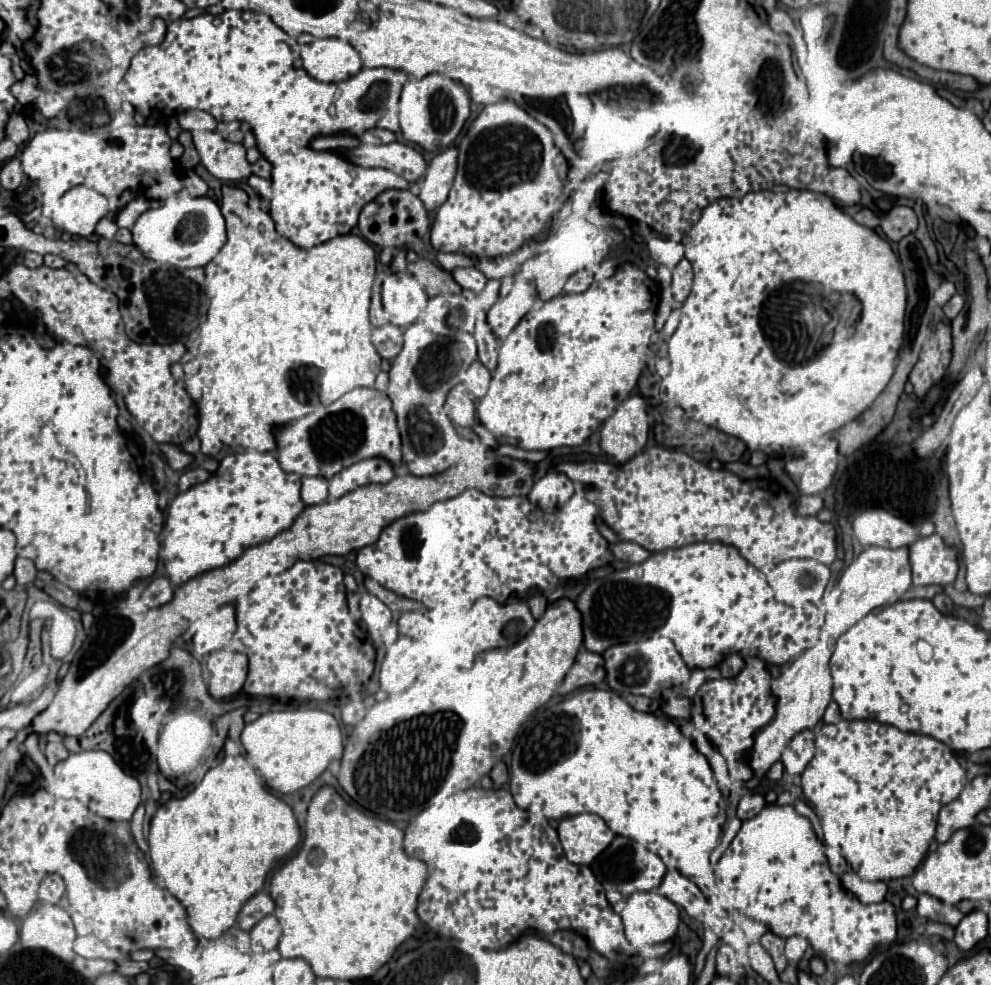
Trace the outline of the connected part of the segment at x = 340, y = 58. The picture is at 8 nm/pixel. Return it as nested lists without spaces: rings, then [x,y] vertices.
[[[334,37],[302,45],[302,61],[308,75],[324,83],[350,79],[362,69],[358,51]]]

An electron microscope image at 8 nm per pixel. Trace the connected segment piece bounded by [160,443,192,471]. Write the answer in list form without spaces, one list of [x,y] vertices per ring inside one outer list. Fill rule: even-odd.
[[[162,443],[162,445],[160,445],[160,451],[166,455],[166,459],[168,459],[170,467],[172,467],[172,469],[176,469],[176,471],[182,471],[184,467],[188,467],[188,465],[192,463],[192,455],[182,453],[176,445]]]

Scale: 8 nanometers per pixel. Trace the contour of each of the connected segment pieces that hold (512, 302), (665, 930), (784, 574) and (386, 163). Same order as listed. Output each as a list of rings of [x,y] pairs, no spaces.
[[[516,279],[512,291],[488,311],[490,329],[500,337],[508,337],[508,333],[518,325],[518,321],[530,311],[536,301],[534,283],[526,279]]]
[[[658,891],[628,895],[622,912],[614,913],[622,918],[622,927],[634,949],[672,939],[680,923],[678,907]]]
[[[790,559],[790,561],[782,561],[780,565],[776,565],[768,575],[768,585],[774,589],[774,599],[792,607],[800,607],[808,601],[814,601],[814,597],[818,597],[820,593],[824,593],[826,583],[830,579],[830,569],[814,559]]]
[[[394,141],[388,145],[366,145],[358,149],[342,149],[352,163],[362,167],[382,167],[404,177],[408,183],[414,183],[426,171],[424,155],[412,145]]]

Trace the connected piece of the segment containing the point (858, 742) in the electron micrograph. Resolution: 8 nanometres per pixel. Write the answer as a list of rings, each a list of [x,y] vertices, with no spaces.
[[[844,719],[834,725],[822,725],[816,731],[816,755],[802,773],[804,797],[812,803],[824,835],[840,841],[852,871],[866,881],[890,881],[912,875],[934,839],[938,811],[954,801],[964,785],[966,771],[948,745],[930,735],[906,733],[874,719]]]

